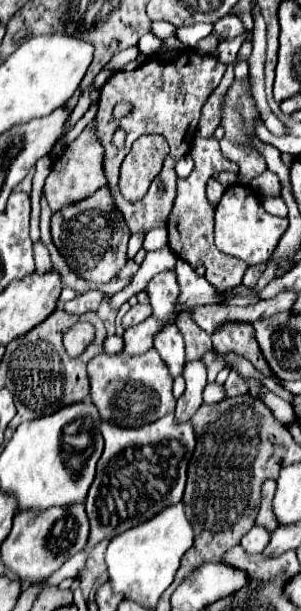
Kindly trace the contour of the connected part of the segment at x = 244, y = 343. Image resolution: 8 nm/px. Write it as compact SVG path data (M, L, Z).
M226 323L226 325L216 329L216 333L212 335L212 343L214 343L214 349L220 353L234 351L234 353L244 355L248 361L252 361L252 365L264 377L268 377L276 383L280 381L276 375L272 375L272 371L268 369L268 365L264 361L264 355L260 353L252 325L248 325L248 323Z

